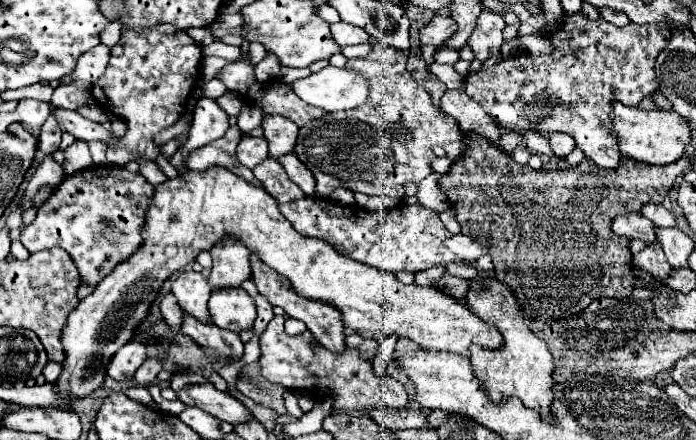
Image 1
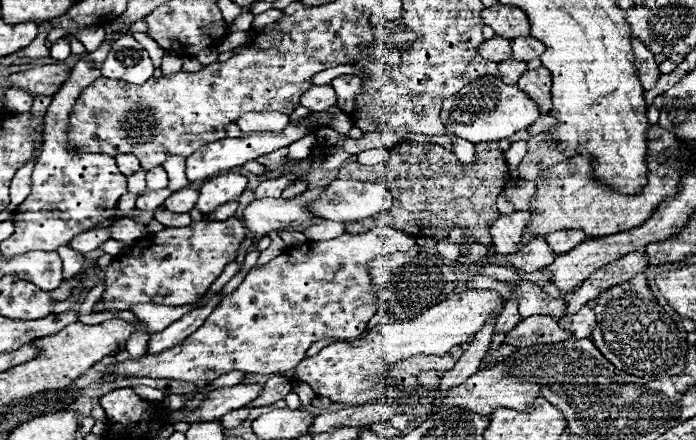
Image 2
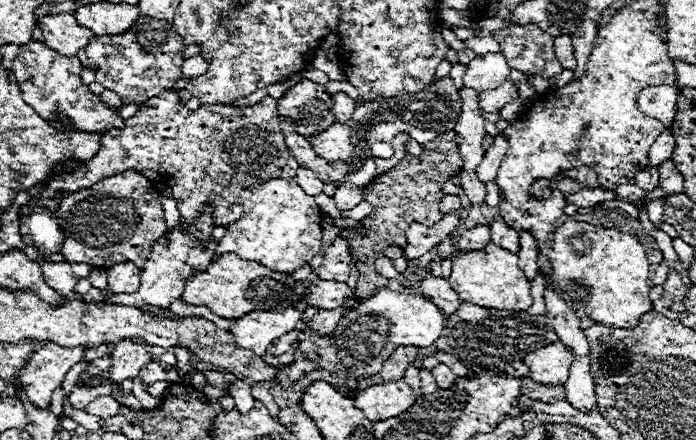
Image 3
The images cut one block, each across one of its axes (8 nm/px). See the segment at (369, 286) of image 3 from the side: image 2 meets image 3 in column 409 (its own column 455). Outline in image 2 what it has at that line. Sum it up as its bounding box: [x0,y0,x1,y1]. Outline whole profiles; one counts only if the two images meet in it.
[382,142,510,254]

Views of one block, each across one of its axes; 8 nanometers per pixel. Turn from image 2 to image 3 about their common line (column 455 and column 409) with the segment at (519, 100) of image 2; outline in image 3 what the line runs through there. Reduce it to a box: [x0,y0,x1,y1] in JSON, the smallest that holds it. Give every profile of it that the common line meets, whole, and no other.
[310,76,460,186]

